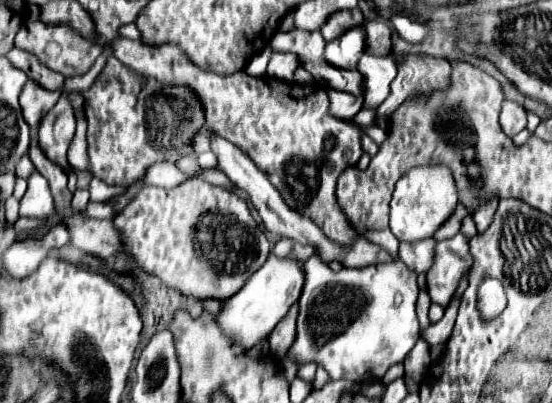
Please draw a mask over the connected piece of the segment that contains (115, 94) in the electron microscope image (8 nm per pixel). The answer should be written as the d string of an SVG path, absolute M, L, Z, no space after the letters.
M114 56L100 72L96 82L84 94L84 110L88 120L88 156L90 170L96 178L114 186L130 186L144 178L146 170L156 162L172 162L176 164L182 156L194 156L192 138L204 126L204 108L200 106L200 98L188 90L188 86L168 86L168 84L152 84L142 74L120 64Z

